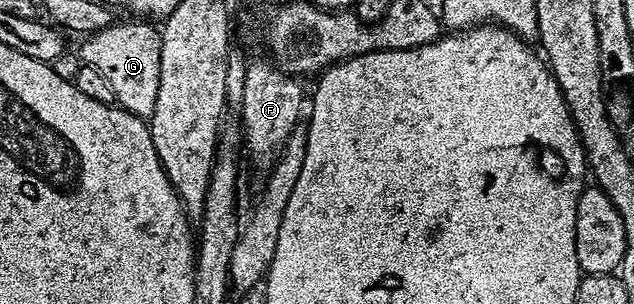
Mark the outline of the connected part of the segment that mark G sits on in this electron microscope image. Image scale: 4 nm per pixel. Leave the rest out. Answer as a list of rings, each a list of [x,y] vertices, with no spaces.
[[[116,22],[89,35],[81,41],[80,60],[98,70],[108,80],[121,109],[148,118],[154,110],[161,76],[161,31],[150,26],[151,23],[145,23]]]

